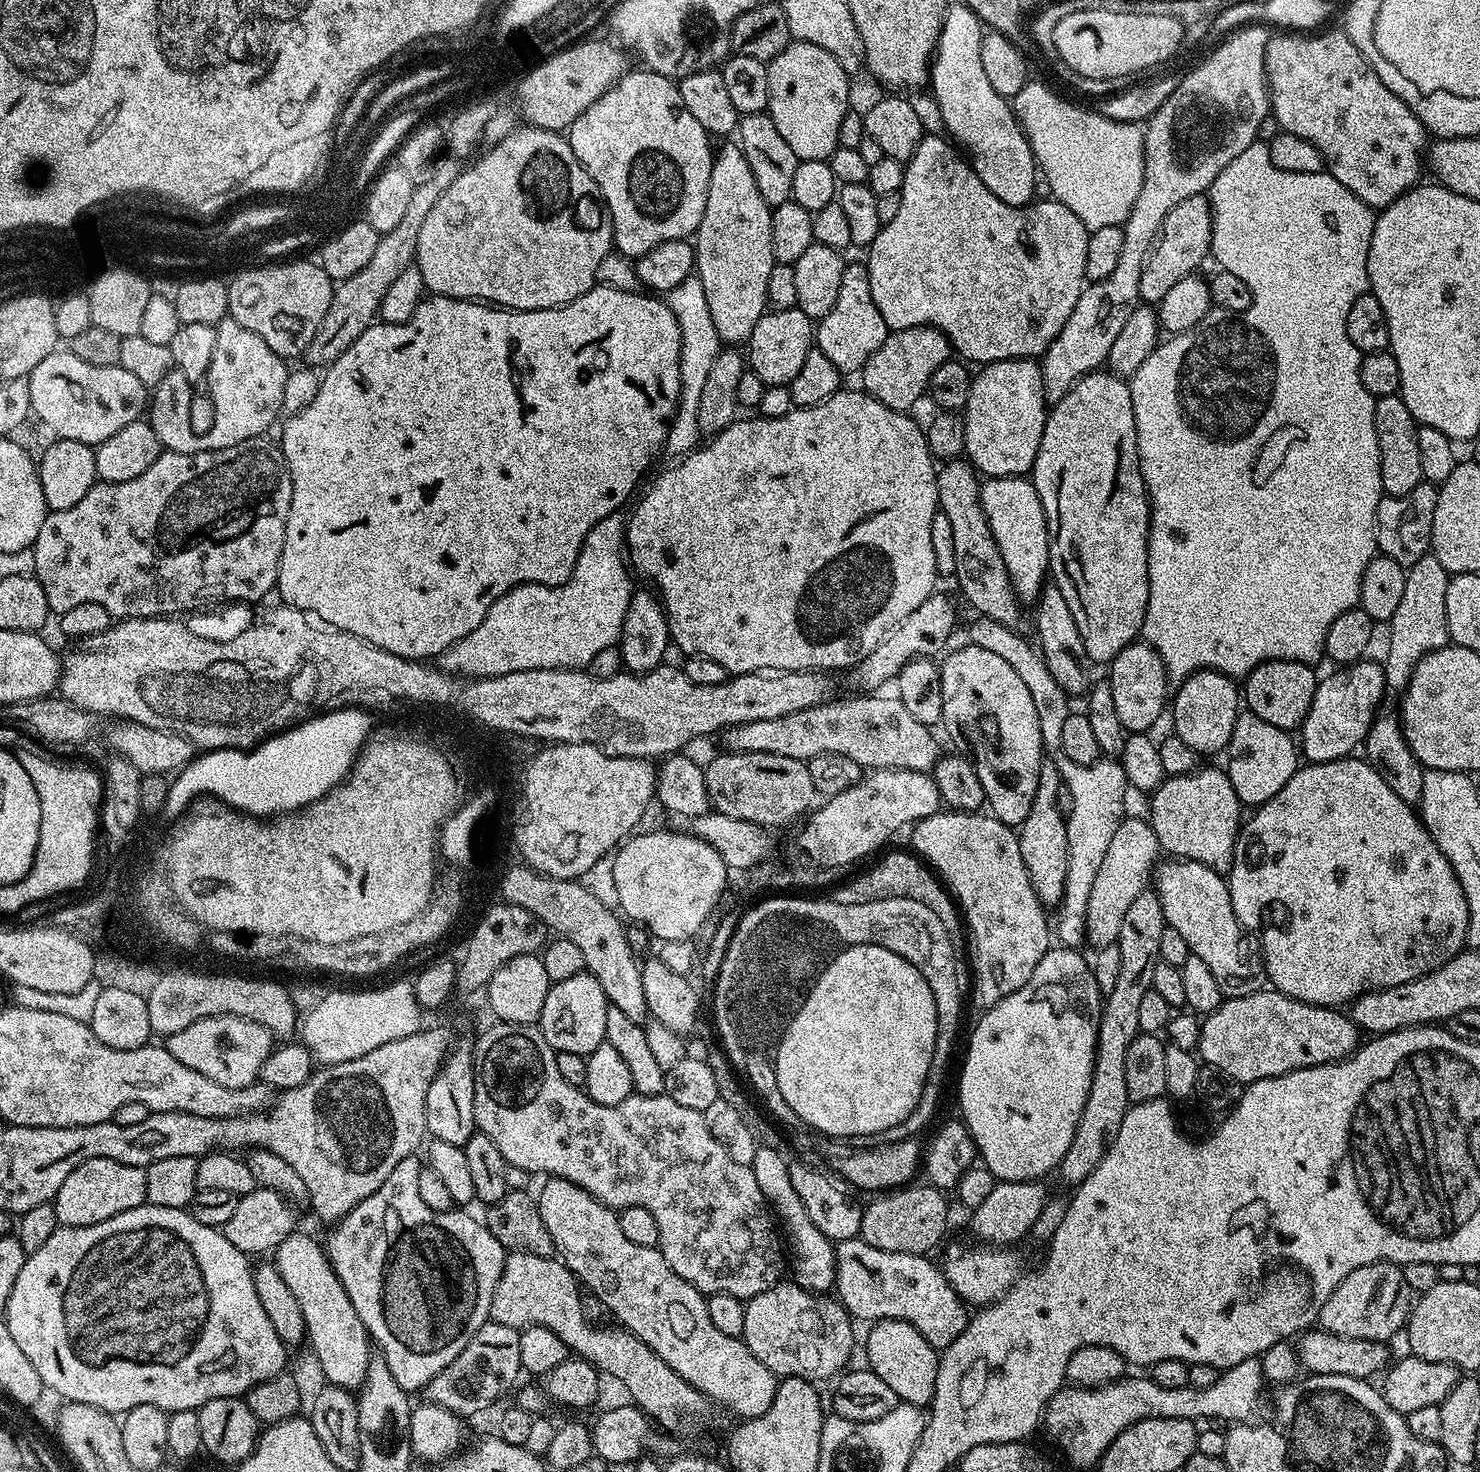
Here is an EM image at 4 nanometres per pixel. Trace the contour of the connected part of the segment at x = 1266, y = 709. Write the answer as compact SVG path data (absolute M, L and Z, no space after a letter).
M1293 660L1262 662L1254 670L1250 670L1242 680L1242 700L1247 711L1262 718L1262 722L1270 722L1270 726L1278 726L1284 732L1291 733L1292 728L1299 729L1314 699L1318 681L1316 670L1311 664Z

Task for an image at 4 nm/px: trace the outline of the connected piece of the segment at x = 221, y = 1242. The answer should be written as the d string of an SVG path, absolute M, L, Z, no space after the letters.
M145 1202L139 1204L134 1210L126 1210L122 1214L114 1214L114 1218L106 1218L106 1222L98 1222L94 1226L82 1226L81 1228L57 1227L56 1232L50 1234L50 1238L46 1238L46 1243L42 1246L42 1250L31 1253L25 1259L22 1270L18 1274L18 1282L14 1282L14 1290L10 1290L10 1298L6 1309L6 1315L8 1315L6 1323L10 1334L14 1334L14 1342L18 1342L18 1347L22 1349L22 1354L26 1354L26 1358L30 1358L30 1362L34 1365L34 1370L38 1370L38 1378L42 1378L45 1389L49 1393L57 1392L58 1395L65 1396L63 1398L65 1401L74 1404L89 1404L95 1408L101 1408L104 1412L113 1414L129 1412L134 1406L158 1406L166 1413L177 1412L178 1410L199 1410L206 1402L210 1402L210 1398L243 1397L251 1388L258 1386L258 1382L266 1382L285 1371L284 1363L288 1360L289 1349L286 1347L284 1340L278 1338L278 1330L274 1330L274 1325L270 1323L266 1310L262 1310L262 1302L258 1302L258 1290L254 1290L254 1278L252 1277L254 1268L251 1263L249 1265L248 1263L250 1263L249 1257L242 1250L238 1250L238 1246L234 1246L234 1242L227 1240L221 1229L202 1226L202 1222L195 1220L183 1208L154 1206Z

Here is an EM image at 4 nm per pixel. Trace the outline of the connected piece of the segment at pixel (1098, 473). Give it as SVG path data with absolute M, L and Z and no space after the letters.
M1111 370L1087 372L1061 400L1049 407L1030 479L1038 490L1048 523L1051 583L1062 590L1074 613L1089 661L1093 665L1107 665L1143 633L1150 598L1148 528L1152 525L1152 506L1140 469L1132 389L1125 377Z

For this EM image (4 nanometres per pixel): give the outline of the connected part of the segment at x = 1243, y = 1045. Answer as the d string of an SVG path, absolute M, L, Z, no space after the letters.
M1261 990L1221 999L1218 1007L1203 1017L1198 1056L1207 1067L1222 1070L1230 1074L1230 1078L1247 1086L1255 1080L1281 1076L1310 1066L1331 1064L1333 1060L1347 1060L1361 1043L1360 1027L1352 1021L1347 1011L1339 1007L1323 1008L1317 1004L1307 1004L1275 990Z

